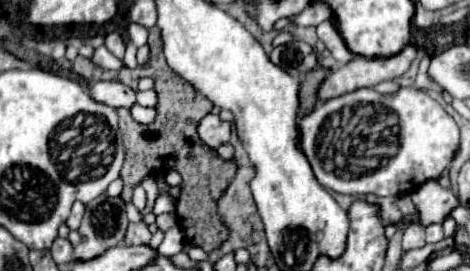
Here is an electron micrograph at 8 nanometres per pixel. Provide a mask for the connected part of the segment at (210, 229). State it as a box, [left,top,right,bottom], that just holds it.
[98,27,236,253]

